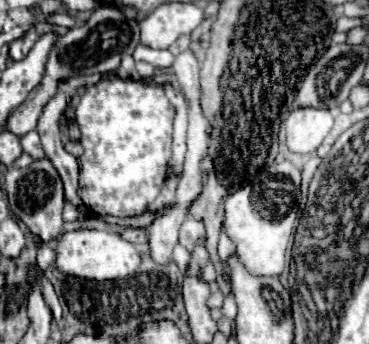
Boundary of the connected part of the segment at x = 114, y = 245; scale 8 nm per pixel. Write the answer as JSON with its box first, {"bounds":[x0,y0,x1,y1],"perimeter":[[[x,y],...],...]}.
{"bounds":[56,229,142,281],"perimeter":[[[78,229],[64,233],[58,241],[58,257],[56,265],[62,273],[82,277],[82,279],[94,279],[94,281],[106,281],[106,279],[124,279],[136,273],[142,257],[136,251],[136,245],[126,241],[120,233],[114,231],[94,231],[94,229]]]}

